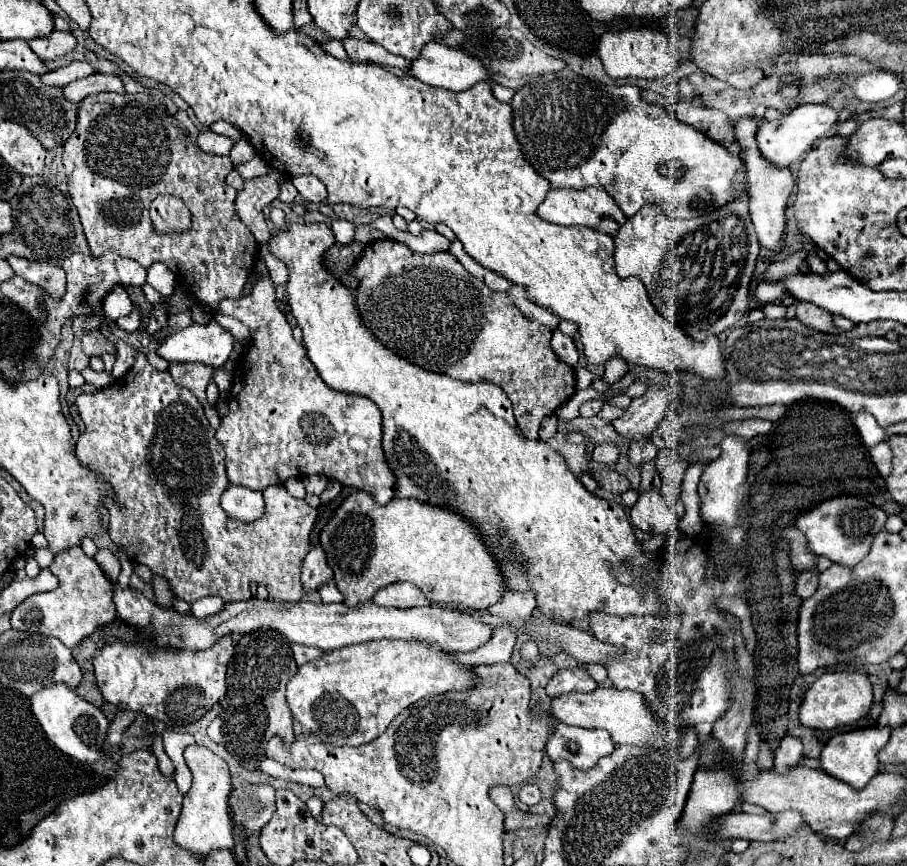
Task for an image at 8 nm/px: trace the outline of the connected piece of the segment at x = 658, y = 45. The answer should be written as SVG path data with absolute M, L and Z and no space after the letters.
M626 29L618 33L604 33L598 45L598 53L606 73L612 79L620 77L656 79L672 73L680 63L680 53L670 43L670 39L662 31L650 31L650 29Z

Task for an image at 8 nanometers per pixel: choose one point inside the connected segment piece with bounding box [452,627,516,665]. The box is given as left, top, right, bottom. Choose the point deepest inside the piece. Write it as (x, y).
(499, 648)

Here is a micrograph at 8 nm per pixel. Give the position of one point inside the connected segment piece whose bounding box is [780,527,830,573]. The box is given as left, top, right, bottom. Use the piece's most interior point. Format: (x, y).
(803, 559)

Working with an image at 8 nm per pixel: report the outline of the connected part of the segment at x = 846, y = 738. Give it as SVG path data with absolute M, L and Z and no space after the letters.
M868 727L868 729L854 729L846 733L834 735L826 747L824 747L824 757L820 755L822 769L830 773L832 777L850 783L852 787L864 787L866 781L870 781L872 775L878 773L878 751L886 745L890 737L890 729L880 729L880 727Z

